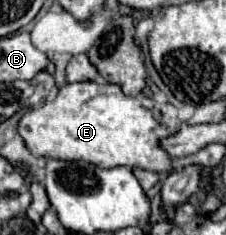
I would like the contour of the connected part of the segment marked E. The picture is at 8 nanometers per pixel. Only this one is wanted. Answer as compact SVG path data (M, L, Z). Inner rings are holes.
M107 82L65 84L53 100L31 108L21 116L17 132L35 158L83 160L101 168L129 166L153 172L171 172L169 156L159 148L159 140L179 130L177 108L173 104L157 106L151 98L125 96L119 86Z

